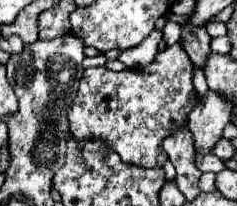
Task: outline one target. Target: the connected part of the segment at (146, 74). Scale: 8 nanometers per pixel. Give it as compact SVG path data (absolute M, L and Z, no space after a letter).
M180 44L168 46L166 50L158 52L156 60L146 68L126 70L126 72L110 72L106 70L106 66L86 68L78 84L76 100L72 100L72 106L68 108L68 126L72 136L78 140L96 138L96 136L102 138L104 144L110 146L128 164L142 166L142 168L156 168L168 160L166 152L160 146L162 140L186 122L188 112L198 102L198 98L190 98L192 92L194 92L192 62Z

